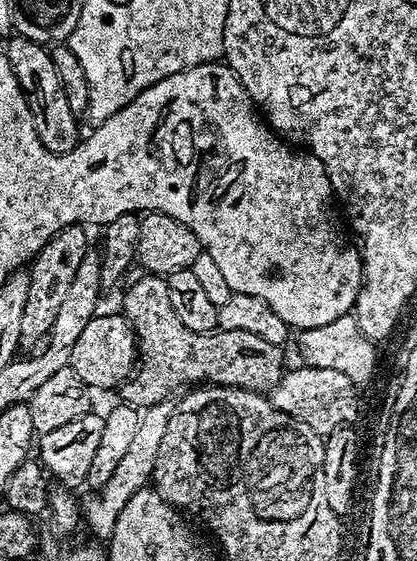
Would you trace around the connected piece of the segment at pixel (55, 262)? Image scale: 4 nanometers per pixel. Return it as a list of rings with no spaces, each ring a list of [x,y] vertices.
[[[78,224],[58,231],[58,235],[54,235],[46,243],[46,247],[42,247],[42,251],[38,251],[38,255],[32,258],[27,270],[30,275],[30,291],[26,294],[26,308],[22,311],[21,346],[30,347],[42,335],[51,334],[54,319],[62,307],[64,296],[68,294],[70,283],[73,282],[82,259],[90,252],[88,233],[84,229],[87,228],[83,224]]]

